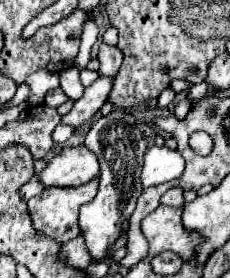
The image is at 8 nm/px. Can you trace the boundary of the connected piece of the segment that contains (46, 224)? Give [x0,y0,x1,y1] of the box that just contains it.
[27,179,97,243]

